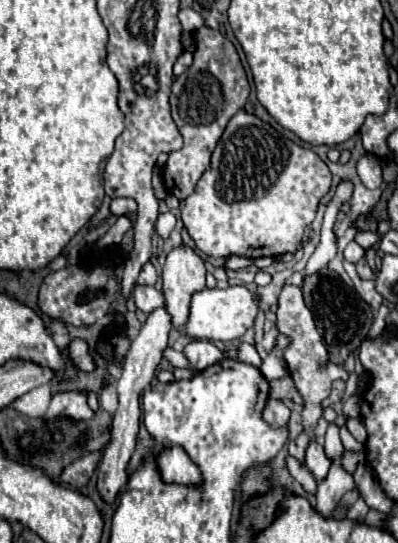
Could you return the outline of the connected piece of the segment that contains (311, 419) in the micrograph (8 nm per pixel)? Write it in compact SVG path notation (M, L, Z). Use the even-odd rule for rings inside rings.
M286 284L282 288L282 292L280 292L280 298L278 298L278 330L284 332L284 334L288 334L292 338L292 344L288 346L284 358L286 358L286 364L288 364L288 372L290 372L292 380L296 382L296 388L300 390L300 394L304 398L304 410L302 410L304 432L296 440L288 442L288 450L290 450L290 456L294 456L296 460L300 460L304 464L306 446L312 442L314 428L318 426L318 420L322 418L322 406L320 406L320 402L324 398L328 398L334 380L344 380L346 382L350 374L344 368L344 364L332 364L328 360L328 350L322 344L322 336L316 330L314 316L308 310L308 306L304 304L302 290L296 288L296 286L288 286Z

